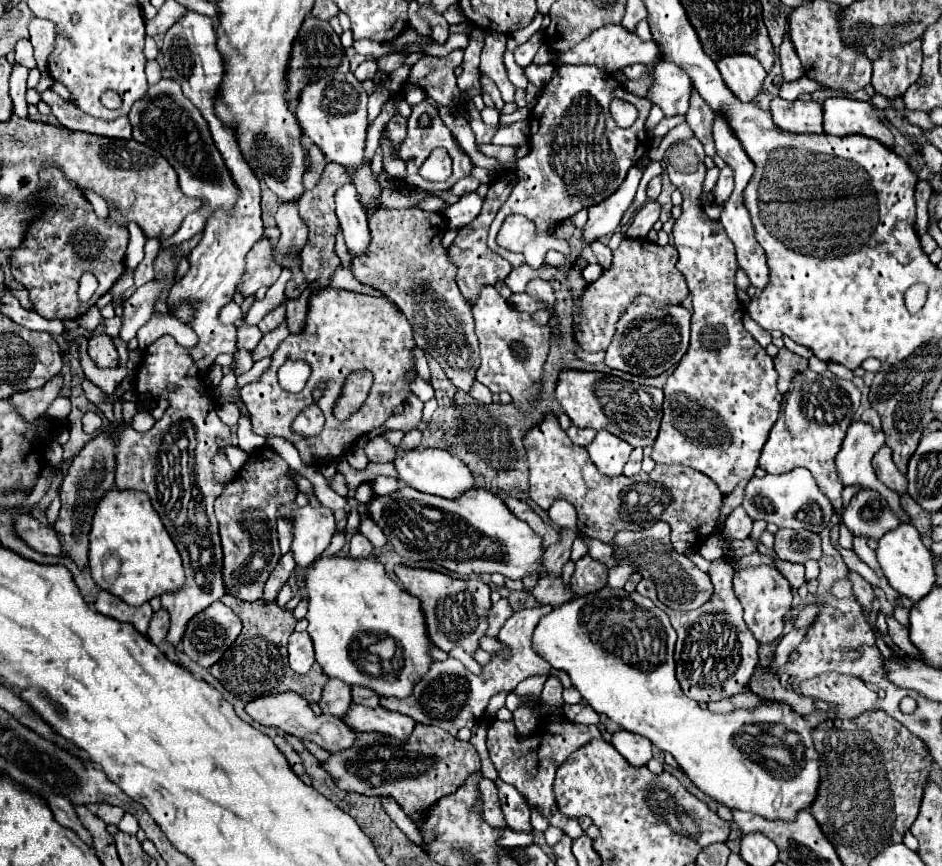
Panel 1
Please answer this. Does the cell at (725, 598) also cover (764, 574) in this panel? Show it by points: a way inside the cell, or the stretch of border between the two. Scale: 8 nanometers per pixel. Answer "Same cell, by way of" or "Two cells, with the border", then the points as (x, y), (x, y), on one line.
Two cells, with the border (736, 572), (733, 585), (736, 596), (743, 606), (744, 620), (760, 644)

